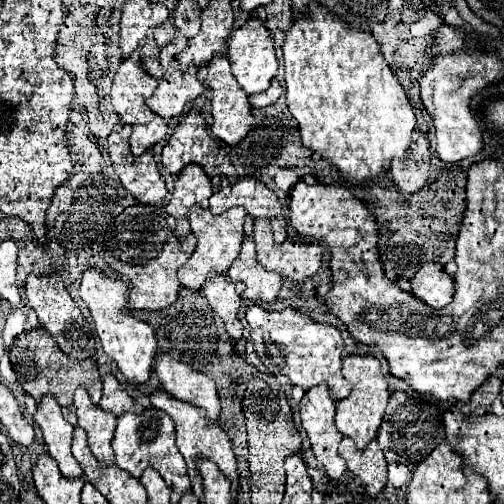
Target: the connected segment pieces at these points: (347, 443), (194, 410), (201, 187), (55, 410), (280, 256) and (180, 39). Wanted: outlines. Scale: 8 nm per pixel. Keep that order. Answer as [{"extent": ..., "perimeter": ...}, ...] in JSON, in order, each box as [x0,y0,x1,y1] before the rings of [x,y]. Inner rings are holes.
[{"extent":[340,437,388,497],"perimeter":[[[344,437],[340,441],[340,455],[346,459],[348,469],[360,479],[360,483],[366,485],[370,497],[376,497],[384,489],[388,479],[388,463],[384,461],[384,453],[380,453],[376,441],[370,441],[364,449],[356,449],[354,441]]]},{"extent":[150,397,238,501],"perimeter":[[[152,397],[150,401],[154,407],[166,411],[174,423],[176,423],[176,447],[180,449],[180,453],[184,455],[186,459],[186,465],[188,465],[188,475],[192,479],[192,491],[194,495],[202,501],[202,477],[196,469],[196,459],[200,457],[206,457],[206,459],[212,459],[214,463],[218,463],[218,467],[222,469],[222,473],[226,473],[226,477],[232,481],[232,495],[236,497],[236,489],[238,489],[238,473],[236,473],[236,461],[234,461],[234,453],[232,453],[232,447],[230,447],[230,441],[228,441],[228,435],[222,431],[220,425],[212,423],[206,413],[196,407],[196,405],[188,405],[184,401],[176,401],[174,397]]]},{"extent":[166,163,212,221],"perimeter":[[[190,163],[188,167],[184,167],[178,173],[178,179],[174,183],[174,191],[170,197],[170,209],[166,203],[166,213],[172,215],[174,219],[182,221],[182,219],[186,219],[186,213],[194,203],[208,207],[210,195],[212,195],[212,187],[210,187],[208,175],[202,171],[200,165]],[[180,207],[184,207],[184,209],[180,209]]]},{"extent":[34,395,84,479],"perimeter":[[[46,395],[46,397],[42,397],[42,401],[38,401],[34,421],[40,425],[48,453],[56,459],[60,473],[70,479],[82,477],[84,473],[82,473],[78,461],[70,453],[74,427],[68,421],[64,421],[64,417],[60,413],[60,405],[56,403],[56,399],[52,395]]]},{"extent":[254,219,324,283],"perimeter":[[[256,219],[254,243],[258,251],[256,257],[260,265],[264,265],[264,269],[276,271],[282,277],[298,283],[306,281],[322,265],[324,247],[320,243],[296,241],[288,237],[282,245],[276,245],[268,219]]]},{"extent":[146,33,204,119],"perimeter":[[[176,33],[172,41],[160,51],[164,75],[158,81],[158,89],[154,91],[154,95],[148,97],[146,105],[162,119],[172,119],[180,115],[184,105],[204,91],[204,85],[196,79],[196,67],[182,71],[178,63],[178,55],[186,47],[186,41],[188,37],[184,33]]]}]

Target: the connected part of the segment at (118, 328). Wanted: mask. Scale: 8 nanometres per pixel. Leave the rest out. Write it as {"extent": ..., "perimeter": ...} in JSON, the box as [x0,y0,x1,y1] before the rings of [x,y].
{"extent":[80,267,156,385],"perimeter":[[[88,267],[82,273],[80,297],[92,313],[104,353],[116,361],[116,365],[120,367],[120,371],[132,385],[140,385],[140,383],[146,383],[150,377],[152,361],[154,361],[154,353],[156,353],[156,339],[154,339],[154,329],[148,323],[144,323],[124,311],[126,299],[128,299],[128,289],[130,287],[126,281],[122,281],[118,277],[116,279],[106,277],[102,271],[98,271],[94,267]]]}

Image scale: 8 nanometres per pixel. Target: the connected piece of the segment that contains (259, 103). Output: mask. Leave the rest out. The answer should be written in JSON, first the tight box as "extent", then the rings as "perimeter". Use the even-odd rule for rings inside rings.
{"extent":[250,79,282,107],"perimeter":[[[272,79],[272,81],[270,81],[270,87],[268,87],[266,91],[256,93],[256,95],[250,95],[250,105],[252,105],[252,107],[268,107],[268,105],[272,105],[272,103],[278,101],[280,93],[282,93],[280,83],[278,83],[276,79]]]}

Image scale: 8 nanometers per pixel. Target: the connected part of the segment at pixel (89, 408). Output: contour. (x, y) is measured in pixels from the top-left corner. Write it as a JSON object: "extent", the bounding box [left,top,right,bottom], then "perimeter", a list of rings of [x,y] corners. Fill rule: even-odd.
{"extent":[74,387,116,465],"perimeter":[[[82,387],[76,389],[74,405],[78,409],[78,423],[88,433],[88,445],[90,445],[94,457],[104,461],[106,465],[114,463],[114,453],[110,447],[110,441],[112,441],[114,429],[116,429],[116,415],[94,405],[90,401],[88,391]]]}

